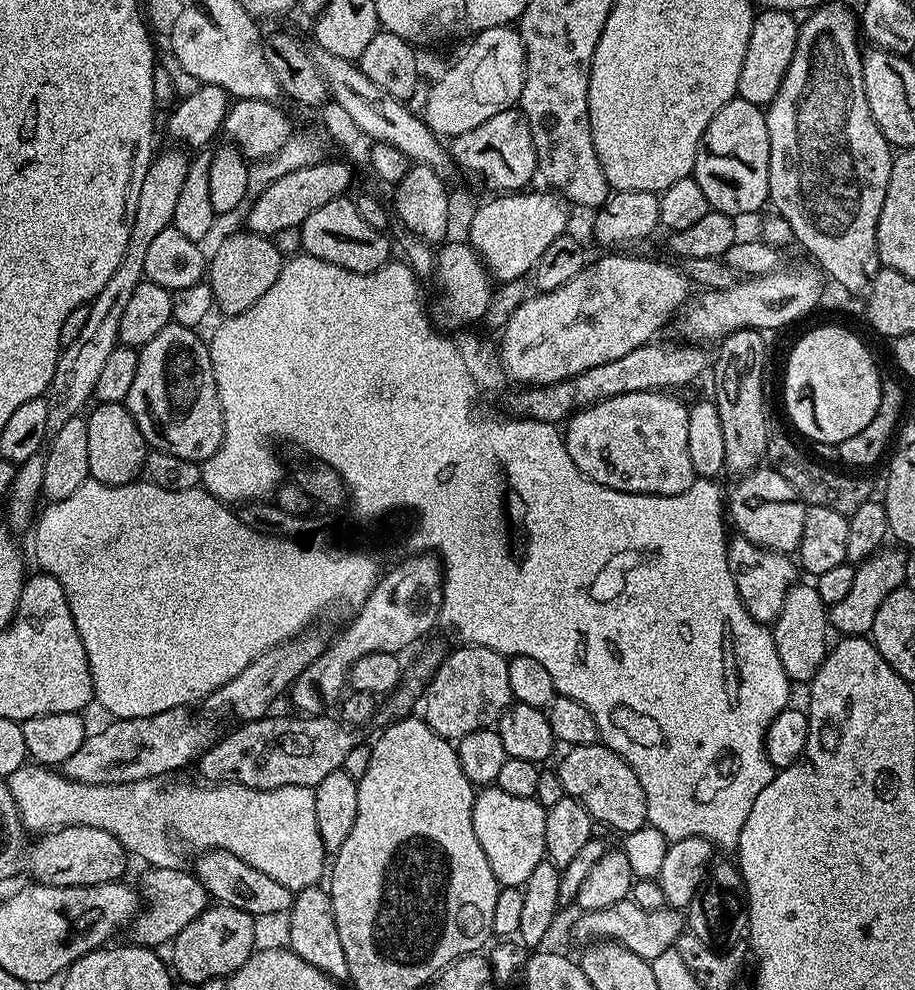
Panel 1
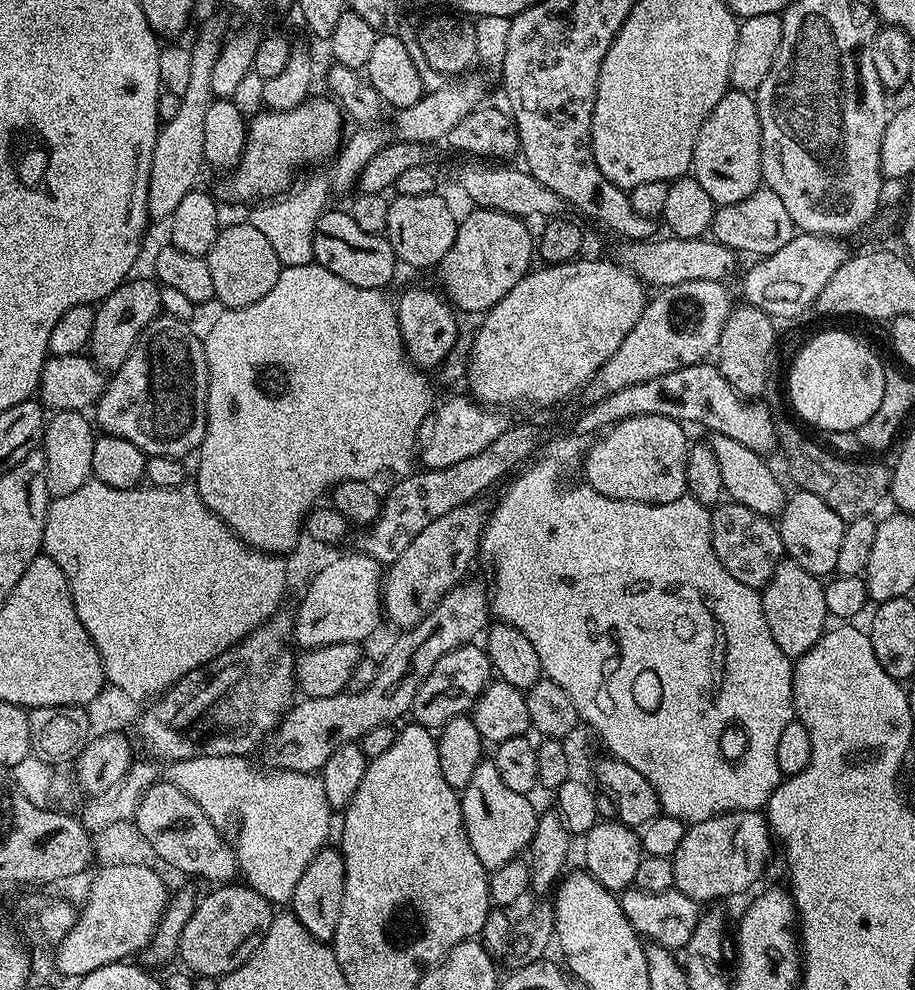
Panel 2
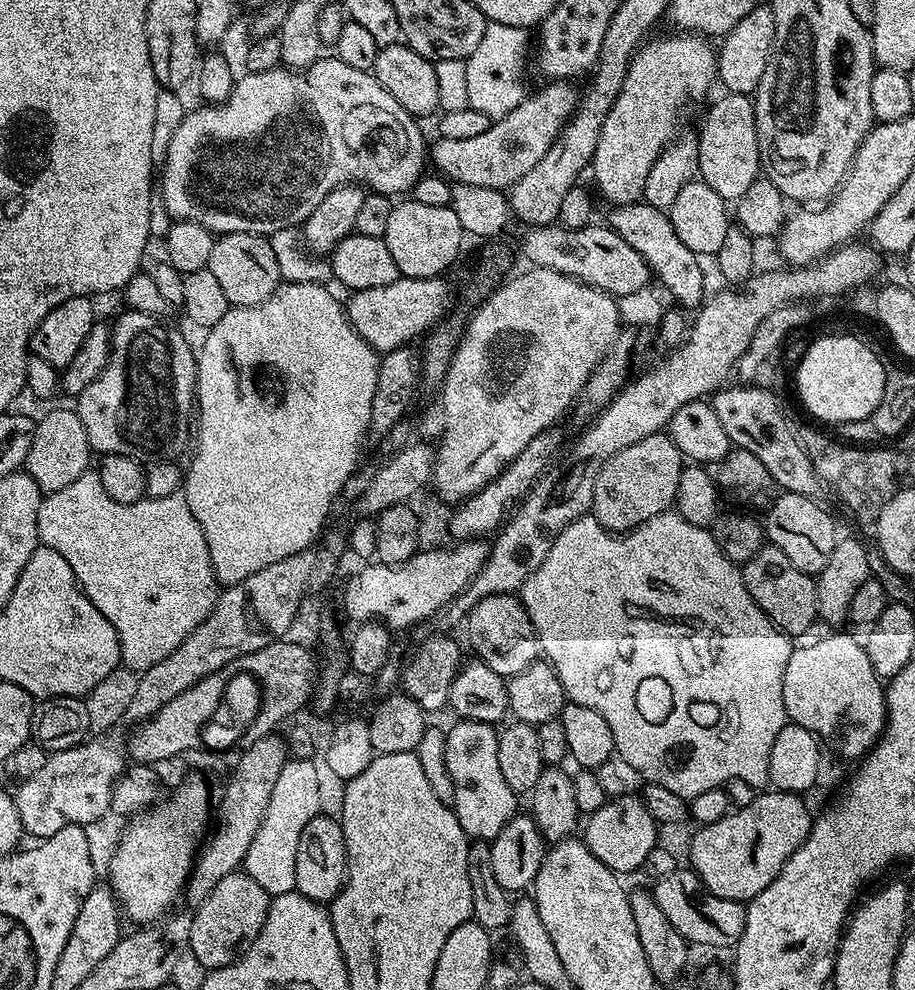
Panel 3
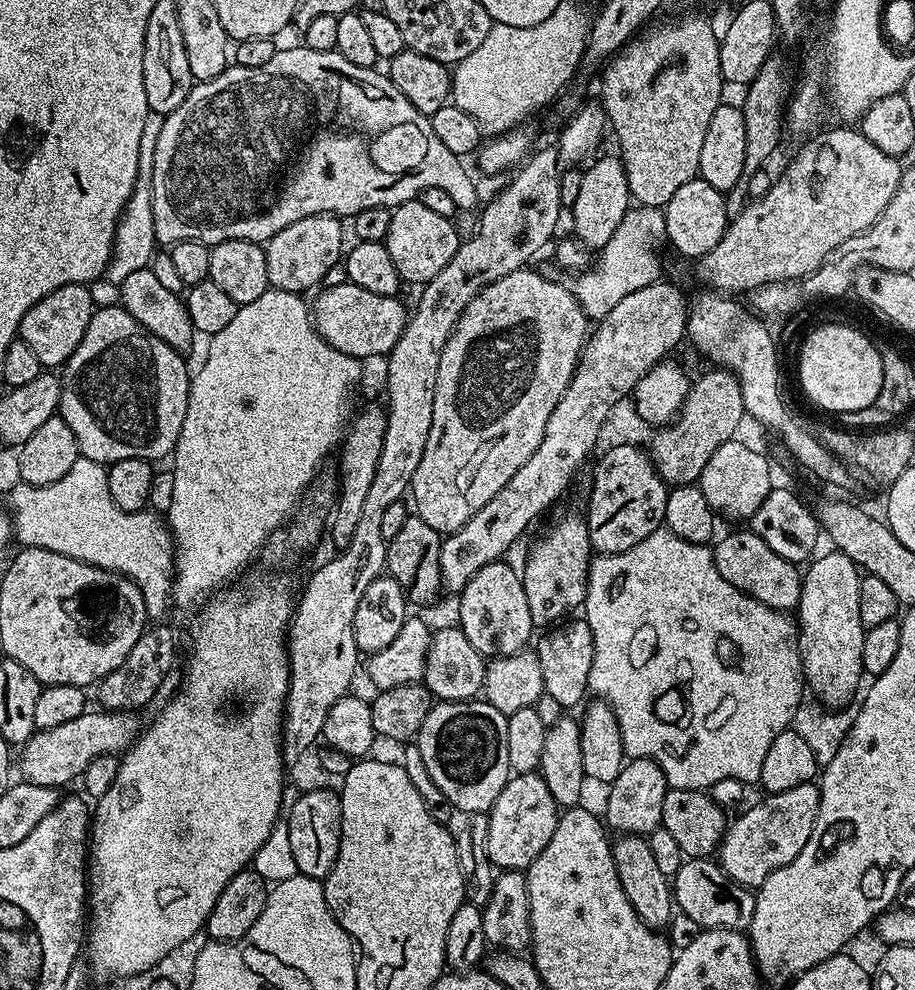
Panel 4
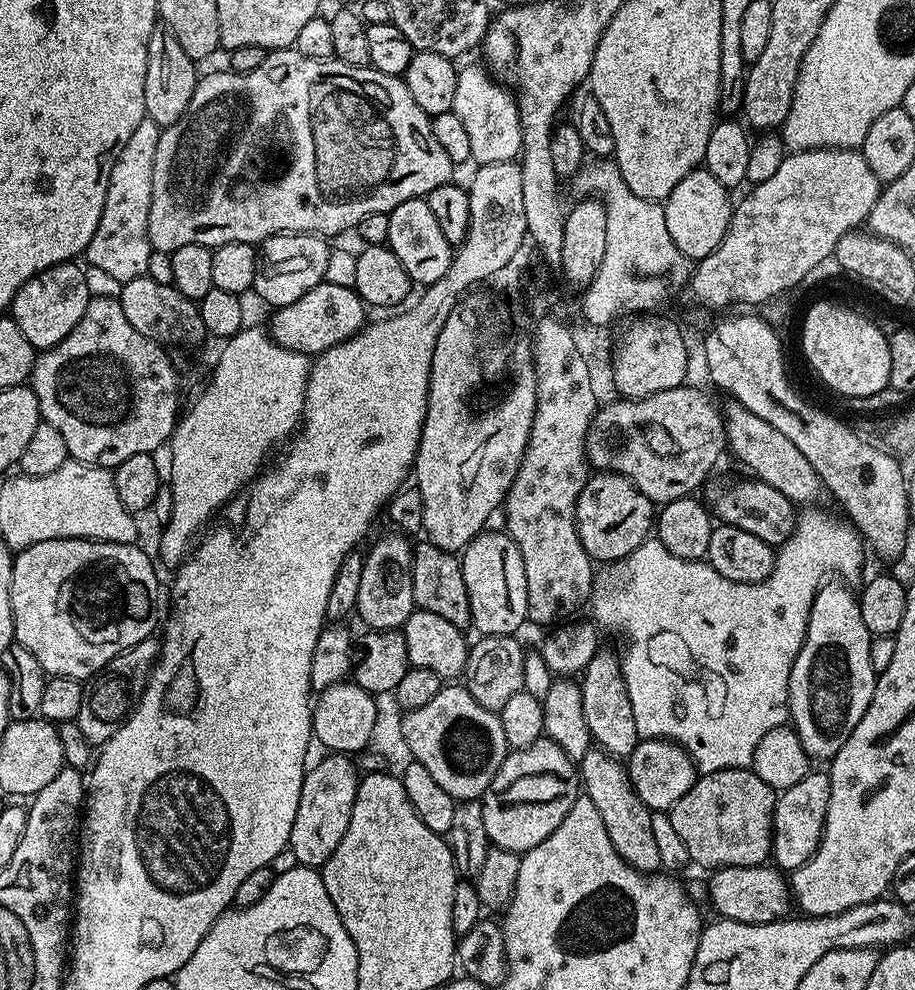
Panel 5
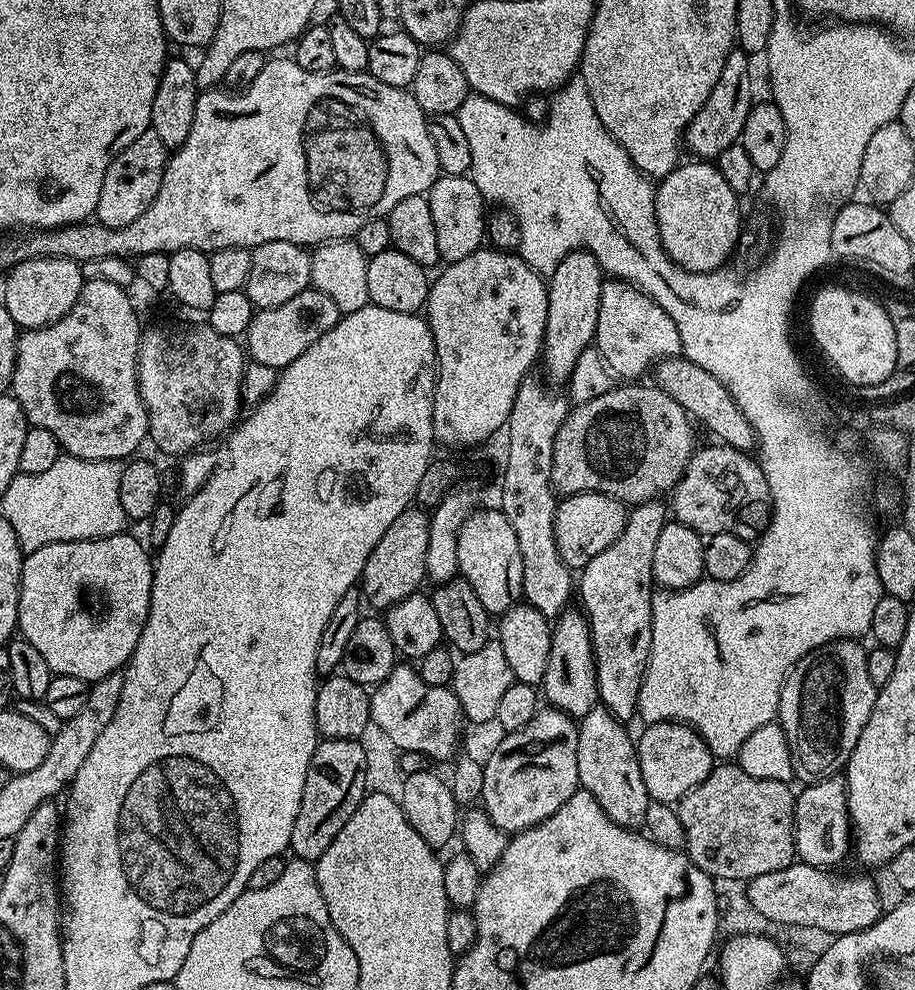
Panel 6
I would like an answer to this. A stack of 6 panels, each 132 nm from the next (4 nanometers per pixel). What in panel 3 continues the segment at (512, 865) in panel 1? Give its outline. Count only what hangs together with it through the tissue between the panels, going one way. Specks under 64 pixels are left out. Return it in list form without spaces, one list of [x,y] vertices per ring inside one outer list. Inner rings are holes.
[[[477,720],[455,721],[456,725],[446,732],[446,770],[450,770],[450,778],[454,782],[454,802],[451,807],[456,813],[462,830],[473,841],[491,842],[496,835],[517,815],[516,800],[518,794],[506,786],[506,778],[502,778],[502,770],[498,768],[498,732],[495,727]]]

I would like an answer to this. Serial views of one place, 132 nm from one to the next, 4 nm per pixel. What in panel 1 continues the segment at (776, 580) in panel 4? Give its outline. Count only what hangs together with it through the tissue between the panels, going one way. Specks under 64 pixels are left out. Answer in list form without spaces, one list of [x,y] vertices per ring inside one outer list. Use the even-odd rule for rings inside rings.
[[[797,582],[792,585],[786,594],[786,602],[782,602],[782,614],[778,614],[771,630],[778,658],[782,658],[782,670],[786,670],[789,681],[797,685],[807,685],[814,678],[814,674],[818,674],[830,647],[830,612],[822,602],[815,583]]]

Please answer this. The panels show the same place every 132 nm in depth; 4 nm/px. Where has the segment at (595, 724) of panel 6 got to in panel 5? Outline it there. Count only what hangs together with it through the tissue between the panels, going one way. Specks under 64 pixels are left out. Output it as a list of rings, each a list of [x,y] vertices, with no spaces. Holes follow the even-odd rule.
[[[595,746],[578,762],[578,775],[583,795],[594,802],[594,806],[606,826],[606,834],[610,834],[610,842],[614,850],[634,870],[645,874],[656,874],[661,871],[657,841],[653,835],[651,816],[653,809],[648,808],[638,798],[634,786],[628,777],[627,767],[617,757]]]

